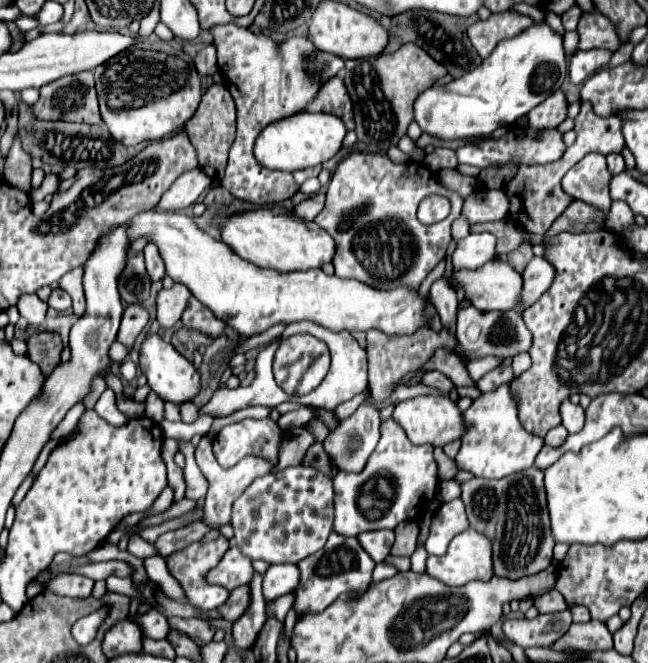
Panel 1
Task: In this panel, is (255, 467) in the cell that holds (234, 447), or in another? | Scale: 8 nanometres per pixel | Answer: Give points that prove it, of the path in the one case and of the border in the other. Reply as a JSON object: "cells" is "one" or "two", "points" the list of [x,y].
{"cells":"two","points":[[213,438],[213,452],[218,463],[223,468],[231,469],[247,456],[258,456],[269,461],[273,465],[273,469]]}

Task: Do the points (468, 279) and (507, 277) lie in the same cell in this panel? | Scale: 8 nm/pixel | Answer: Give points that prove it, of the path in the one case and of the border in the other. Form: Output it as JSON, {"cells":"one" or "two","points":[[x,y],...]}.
{"cells":"one","points":[[488,278]]}

